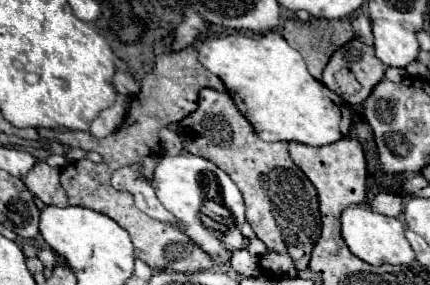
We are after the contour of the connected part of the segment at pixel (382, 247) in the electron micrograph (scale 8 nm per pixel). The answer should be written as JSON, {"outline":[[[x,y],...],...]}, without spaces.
{"outline":[[[348,206],[342,212],[342,240],[358,256],[360,260],[380,266],[380,264],[412,264],[414,262],[414,250],[404,238],[404,224],[398,218],[382,216],[378,212],[372,212],[368,206]]]}

